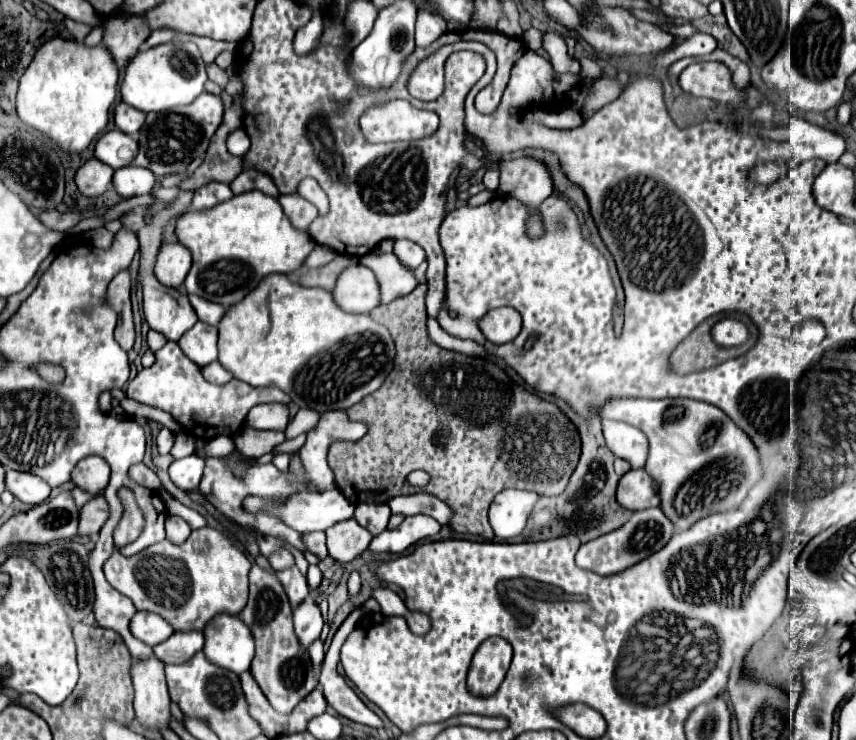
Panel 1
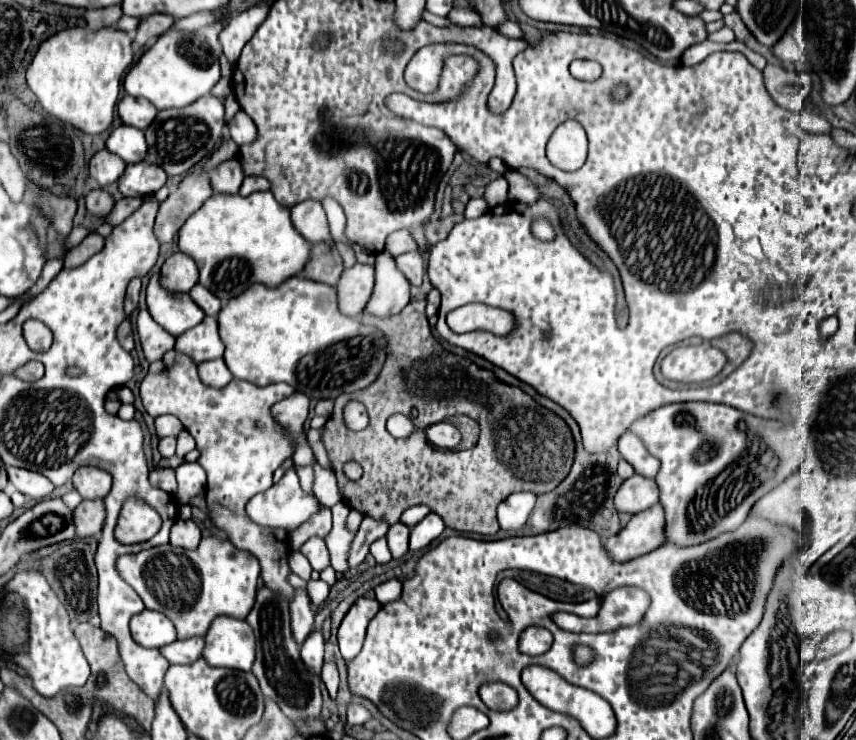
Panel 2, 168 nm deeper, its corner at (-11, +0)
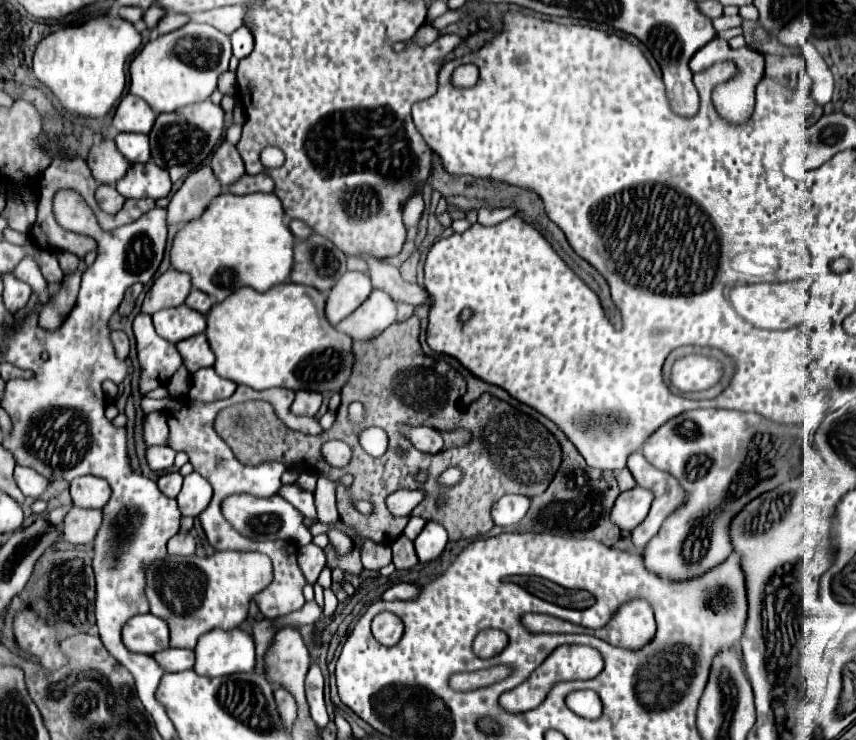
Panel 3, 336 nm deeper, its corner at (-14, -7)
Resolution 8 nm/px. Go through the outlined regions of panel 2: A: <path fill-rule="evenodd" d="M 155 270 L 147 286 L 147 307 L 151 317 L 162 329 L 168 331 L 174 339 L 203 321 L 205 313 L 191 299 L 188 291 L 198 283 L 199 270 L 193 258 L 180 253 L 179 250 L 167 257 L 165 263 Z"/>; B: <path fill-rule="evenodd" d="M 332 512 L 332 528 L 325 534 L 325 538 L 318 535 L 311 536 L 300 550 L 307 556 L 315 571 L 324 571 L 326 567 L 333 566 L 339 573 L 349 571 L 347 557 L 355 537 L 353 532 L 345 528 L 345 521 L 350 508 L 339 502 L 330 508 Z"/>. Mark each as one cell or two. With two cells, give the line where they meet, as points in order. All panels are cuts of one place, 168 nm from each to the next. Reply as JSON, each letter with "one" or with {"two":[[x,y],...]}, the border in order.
{"A":{"two":[[158,270],[158,281],[167,290],[187,293]]},"B":{"two":[[324,538],[324,543],[329,553],[330,565]]}}

